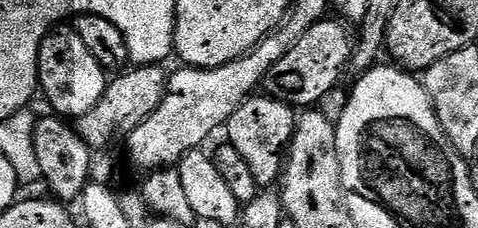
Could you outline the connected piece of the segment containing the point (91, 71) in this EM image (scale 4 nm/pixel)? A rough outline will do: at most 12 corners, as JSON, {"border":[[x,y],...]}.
{"border":[[74,27],[39,47],[41,96],[54,115],[89,114],[108,73]]}

